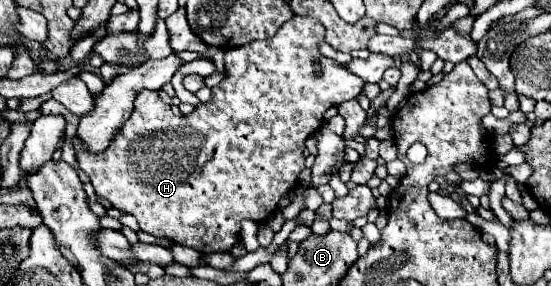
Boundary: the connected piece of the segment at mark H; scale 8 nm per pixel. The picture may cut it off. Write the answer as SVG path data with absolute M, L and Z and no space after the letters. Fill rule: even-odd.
M293 16L289 22L285 22L285 26L281 26L281 30L277 30L277 34L269 40L257 40L245 46L239 46L237 50L225 50L225 78L223 82L219 82L217 86L211 88L213 96L209 102L201 102L199 106L195 106L195 110L189 116L175 116L169 108L169 104L165 104L159 94L155 90L141 90L135 96L135 106L133 112L129 116L129 120L121 126L121 130L115 134L113 142L101 152L101 154L91 154L89 150L85 150L83 140L79 136L73 138L73 148L75 148L75 156L77 162L81 166L81 170L91 178L91 184L95 188L97 196L103 196L111 202L111 206L115 206L121 212L133 214L141 226L143 232L149 232L157 238L167 238L175 244L193 248L201 254L213 254L213 252L227 252L231 254L231 248L237 246L241 242L241 220L249 218L257 224L267 222L267 218L273 214L273 210L277 208L277 202L281 200L281 196L285 196L287 192L291 192L297 186L297 178L299 172L305 168L305 140L309 136L313 136L321 124L323 124L323 112L333 106L333 104L341 104L343 100L349 98L357 98L357 94L361 92L363 84L361 78L355 78L355 74L349 74L345 68L341 68L341 64L337 64L335 60L323 58L317 50L317 42L321 42L325 38L325 28L315 22L315 18L307 18L307 16ZM319 58L321 60L321 76L313 74L313 60Z

